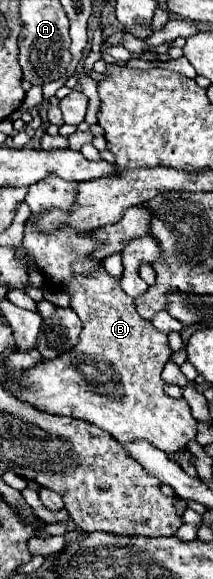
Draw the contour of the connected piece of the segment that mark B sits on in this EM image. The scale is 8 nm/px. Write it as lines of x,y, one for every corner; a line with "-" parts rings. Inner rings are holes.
102,266
93,271
91,278
87,278
75,294
71,294
71,308
83,322
79,346
75,346
69,354
53,360
41,360
37,368
31,368
23,380
25,390
19,392
17,398
23,402
27,400
35,408
51,414
87,420
89,424
109,432
115,440
131,442
131,438
147,438
163,452
177,452
179,448
185,448
187,442
195,438
197,420
191,416
191,410
183,398
175,400
163,392
165,382
161,378
161,370
171,356
167,336
137,314
135,300
123,292
121,280
107,274

